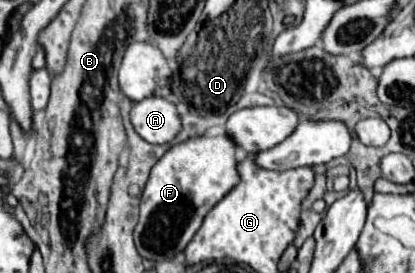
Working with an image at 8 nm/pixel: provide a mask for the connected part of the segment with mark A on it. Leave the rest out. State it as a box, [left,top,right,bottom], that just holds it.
[130,97,182,143]

